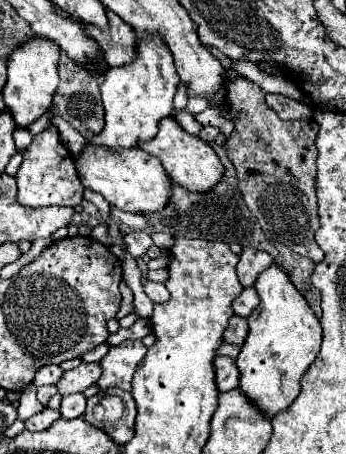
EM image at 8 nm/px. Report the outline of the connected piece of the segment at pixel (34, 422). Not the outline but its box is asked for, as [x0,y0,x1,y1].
[25,407,61,431]

